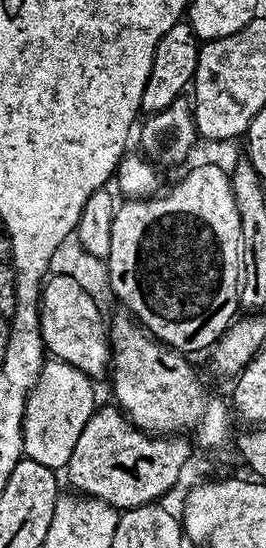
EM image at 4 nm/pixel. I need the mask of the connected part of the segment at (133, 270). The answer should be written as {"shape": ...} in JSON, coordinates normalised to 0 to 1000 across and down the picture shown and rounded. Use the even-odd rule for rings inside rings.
{"shape":[[[744,303],[733,310],[707,312],[639,349],[632,347],[556,361],[492,361],[462,367],[462,376],[455,370],[432,381],[429,400],[417,405],[417,456],[414,465],[395,471],[391,487],[414,498],[414,522],[429,527],[432,540],[489,564],[477,568],[515,580],[519,589],[575,617],[594,619],[643,639],[680,639],[688,646],[714,650],[726,648],[726,639],[786,641],[805,626],[846,609],[865,589],[883,586],[887,575],[898,571],[898,520],[914,511],[902,391],[887,380],[887,365],[876,363],[865,319],[820,303]]]}

